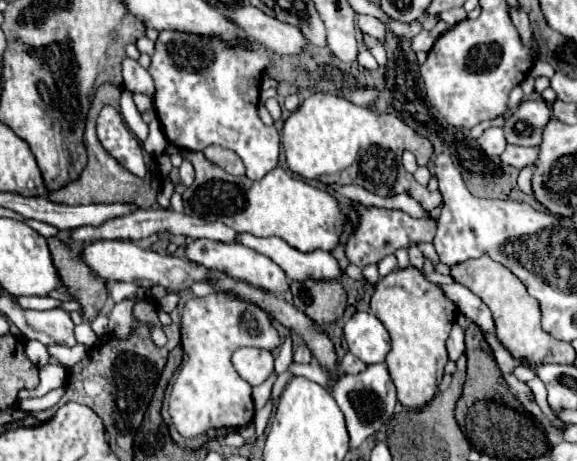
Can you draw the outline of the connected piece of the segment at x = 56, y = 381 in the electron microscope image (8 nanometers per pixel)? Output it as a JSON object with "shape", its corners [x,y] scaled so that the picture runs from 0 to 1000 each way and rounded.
{"shape":[[[83,787],[69,800],[69,835],[55,848],[49,844],[38,844],[31,852],[31,866],[52,866],[52,861],[73,861],[80,857],[87,844],[97,844],[97,839],[107,839],[114,831],[114,800],[101,787]]]}

